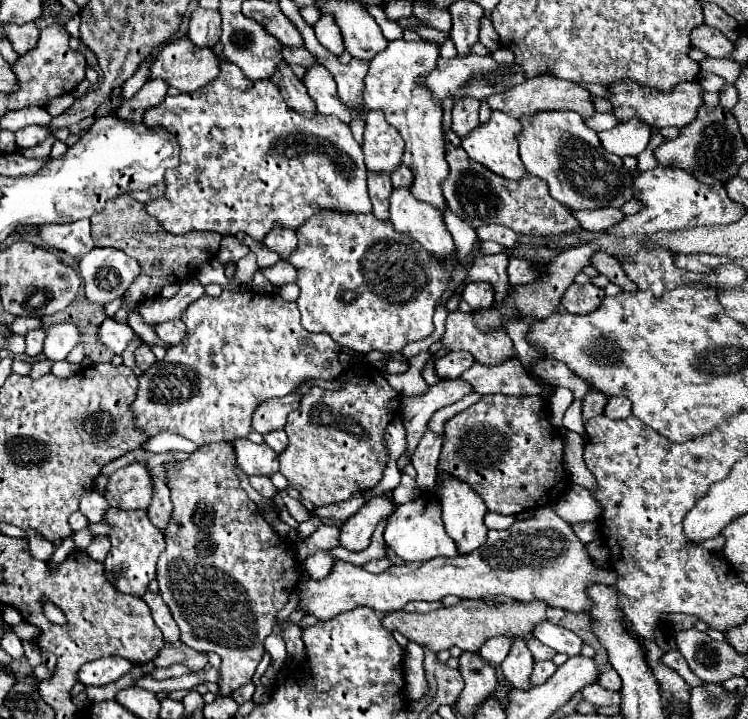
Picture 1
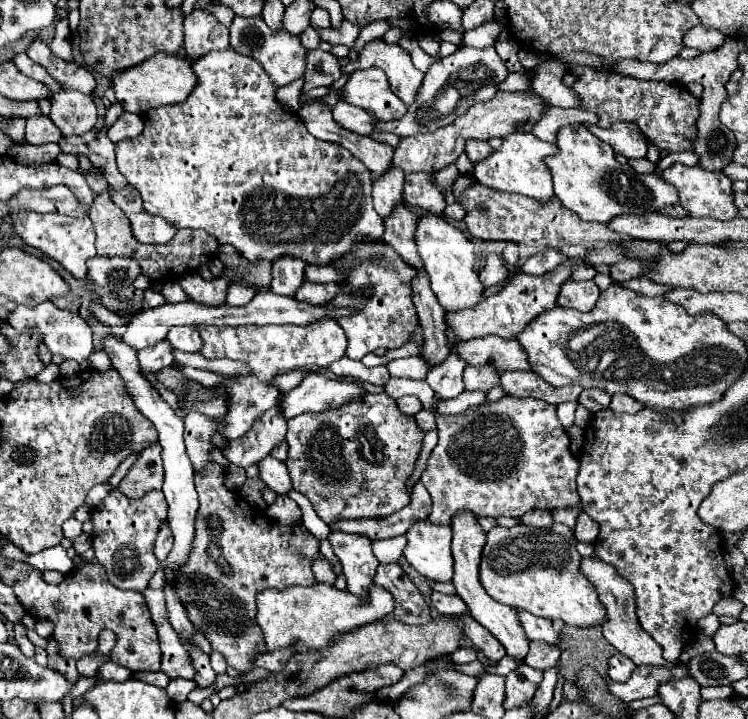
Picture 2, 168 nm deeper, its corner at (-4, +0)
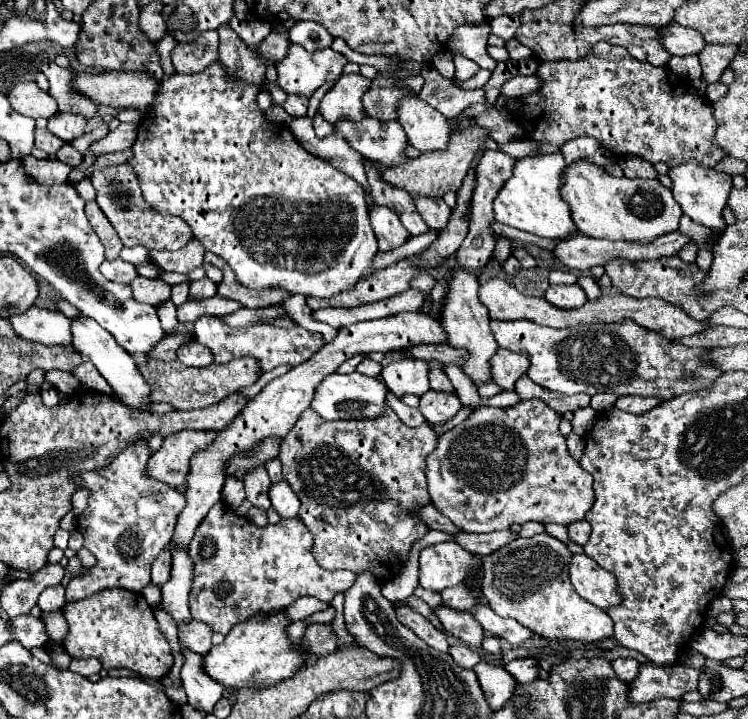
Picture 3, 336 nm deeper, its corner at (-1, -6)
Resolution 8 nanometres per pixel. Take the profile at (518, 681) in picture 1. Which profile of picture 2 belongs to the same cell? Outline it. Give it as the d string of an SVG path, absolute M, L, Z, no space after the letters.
M461 513L457 515L457 519L453 519L451 529L453 529L453 559L455 559L453 585L457 589L457 595L467 603L469 613L505 647L507 655L523 661L525 651L529 651L529 639L525 637L525 631L521 631L521 625L517 623L517 611L513 607L505 607L495 599L491 599L479 581L479 563L481 563L481 551L485 547L485 533L477 525L477 517Z

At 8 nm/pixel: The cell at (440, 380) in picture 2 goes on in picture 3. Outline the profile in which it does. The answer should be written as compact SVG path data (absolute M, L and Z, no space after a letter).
M430 389L420 397L418 409L422 411L430 425L436 425L446 423L450 417L454 417L462 409L462 403L456 393L436 393Z

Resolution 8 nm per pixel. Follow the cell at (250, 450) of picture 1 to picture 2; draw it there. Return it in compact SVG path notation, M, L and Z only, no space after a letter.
M265 457L263 461L259 461L259 471L261 471L261 479L263 483L275 491L277 495L287 495L293 485L291 485L291 477L287 473L287 467L285 463L281 463L279 459L275 457Z

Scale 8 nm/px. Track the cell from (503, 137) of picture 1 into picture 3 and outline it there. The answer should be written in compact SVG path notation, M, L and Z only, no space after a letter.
M546 153L546 155L534 155L534 157L522 157L514 163L514 175L502 185L494 199L494 219L498 223L528 231L538 237L548 239L566 239L570 233L576 231L570 209L562 201L558 189L560 189L560 173L564 171L566 161L562 153Z

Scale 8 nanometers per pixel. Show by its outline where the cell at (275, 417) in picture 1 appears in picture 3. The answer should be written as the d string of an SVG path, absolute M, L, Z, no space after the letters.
M358 371L350 375L332 373L314 391L310 409L314 409L322 419L372 419L382 413L386 401L386 385L378 379L360 375Z

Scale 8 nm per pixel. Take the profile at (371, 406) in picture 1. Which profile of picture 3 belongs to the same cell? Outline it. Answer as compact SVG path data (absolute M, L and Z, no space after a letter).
M386 405L382 417L370 421L324 421L312 409L306 409L280 445L284 479L294 487L302 507L298 517L314 533L314 557L330 571L350 569L354 573L372 571L386 581L400 573L410 545L420 539L428 527L418 519L418 509L430 503L426 489L426 455L434 451L438 435L430 425L408 427Z

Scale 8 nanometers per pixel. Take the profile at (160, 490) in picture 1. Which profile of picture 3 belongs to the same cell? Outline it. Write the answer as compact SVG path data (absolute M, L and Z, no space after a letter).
M162 549L158 559L152 565L152 583L162 585L170 579L170 551Z

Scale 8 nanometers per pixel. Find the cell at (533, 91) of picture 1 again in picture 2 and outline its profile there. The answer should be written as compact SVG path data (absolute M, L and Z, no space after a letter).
M525 91L519 93L497 93L493 99L485 103L475 103L467 109L461 117L457 117L451 125L437 129L435 133L423 133L413 137L403 137L399 147L393 153L393 167L399 167L403 173L437 173L443 167L457 161L461 153L465 153L465 143L469 139L489 141L491 137L505 137L517 131L531 131L537 119L541 117L545 107L545 101L539 99L539 95L531 95Z

